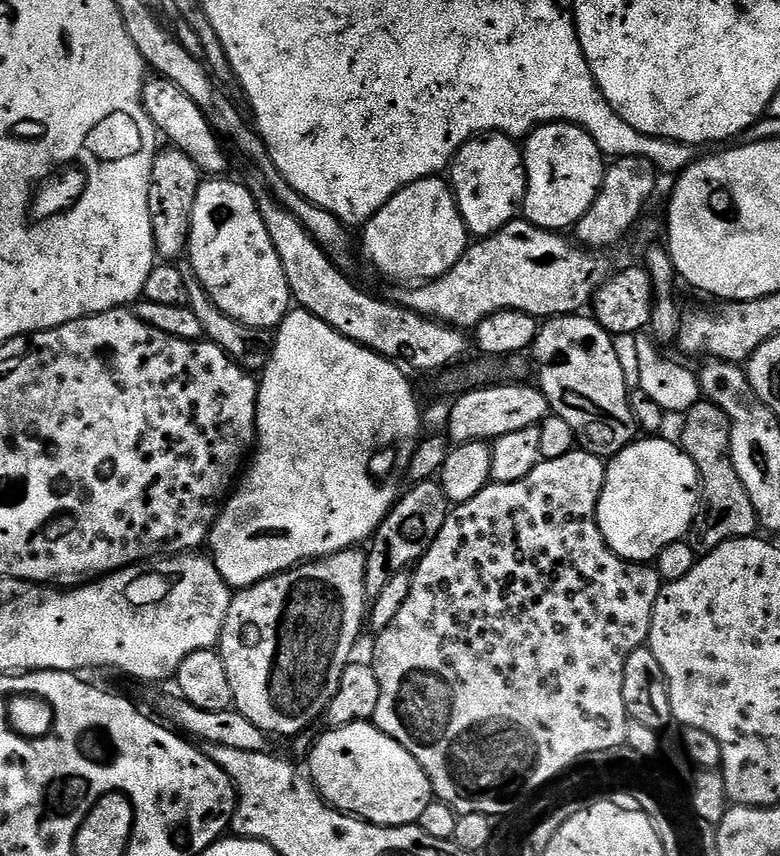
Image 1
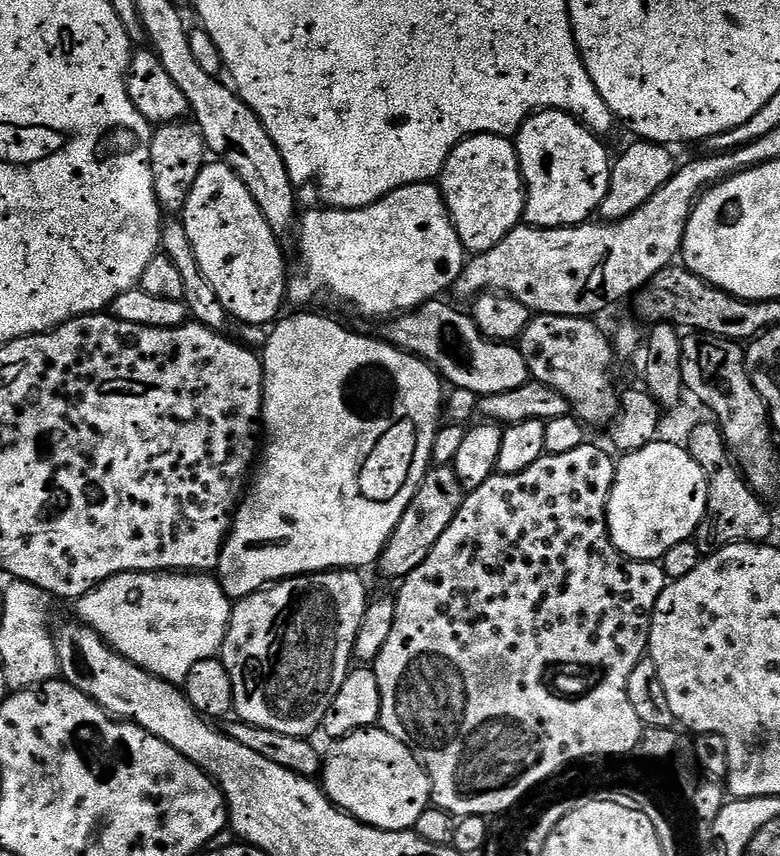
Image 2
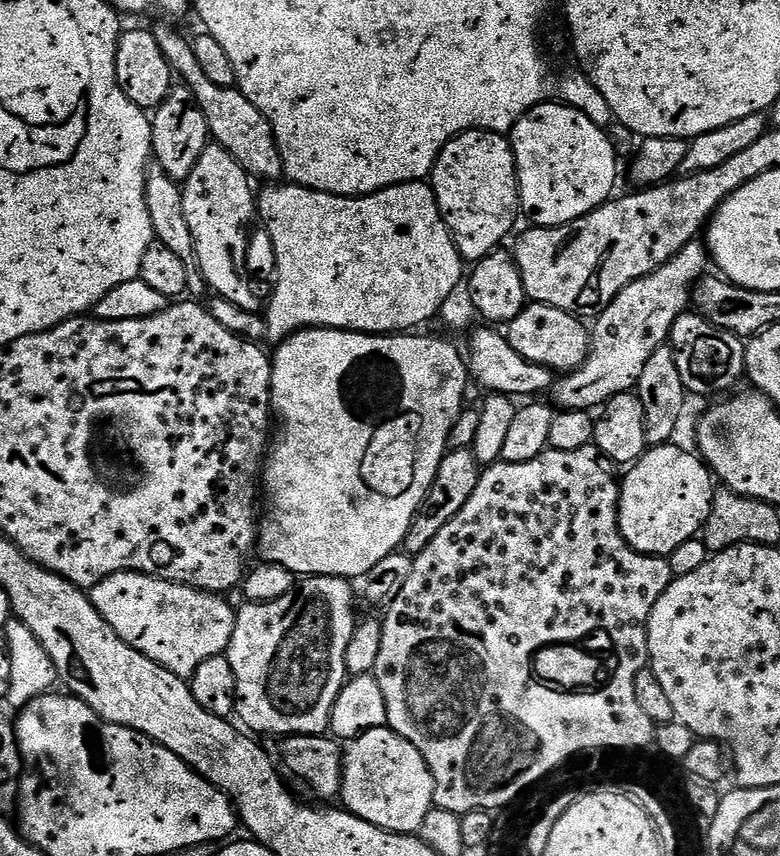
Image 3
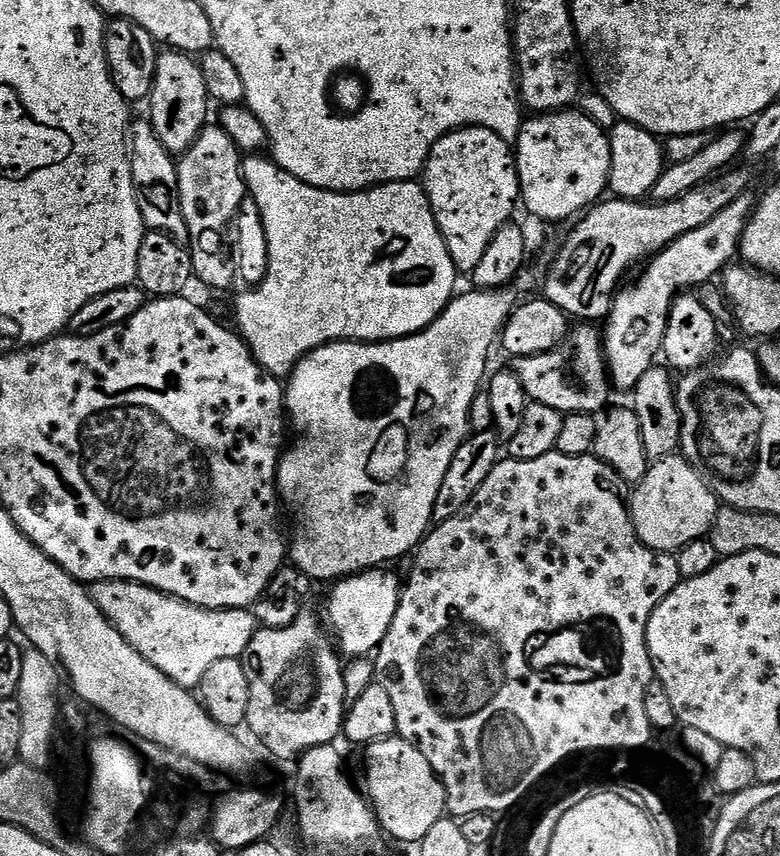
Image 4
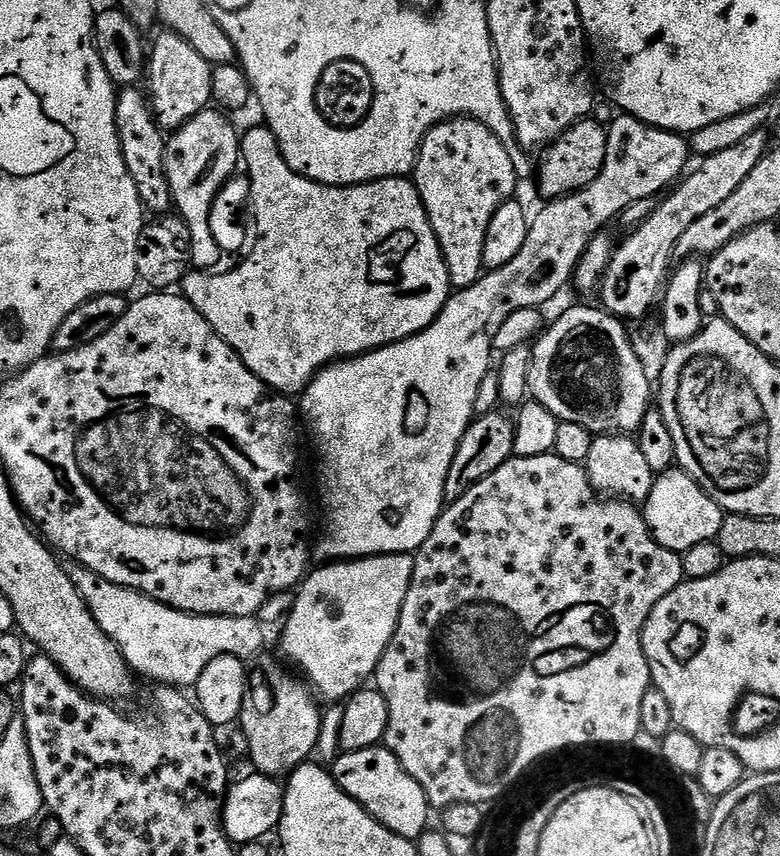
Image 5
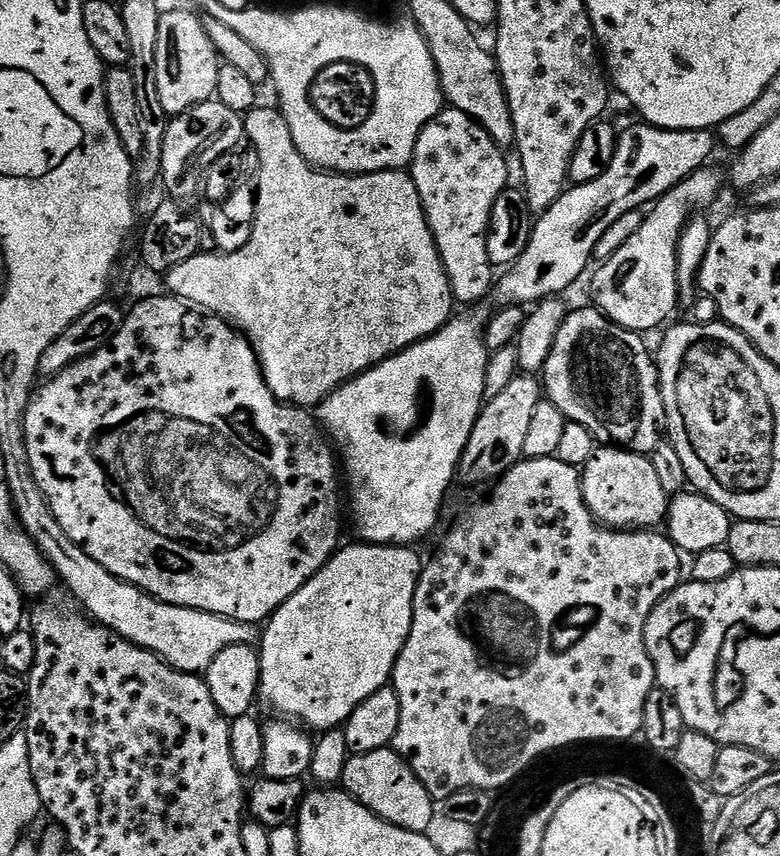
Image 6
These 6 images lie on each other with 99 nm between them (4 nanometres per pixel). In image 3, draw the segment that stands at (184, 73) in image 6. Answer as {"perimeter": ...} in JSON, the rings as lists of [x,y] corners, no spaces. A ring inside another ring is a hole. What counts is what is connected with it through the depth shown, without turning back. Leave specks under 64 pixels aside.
{"perimeter":[[[183,86],[173,87],[159,108],[155,109],[152,121],[152,155],[159,171],[177,182],[186,182],[190,174],[194,174],[194,166],[198,166],[198,158],[202,158],[208,149],[210,137],[206,114],[196,105],[194,94]]]}

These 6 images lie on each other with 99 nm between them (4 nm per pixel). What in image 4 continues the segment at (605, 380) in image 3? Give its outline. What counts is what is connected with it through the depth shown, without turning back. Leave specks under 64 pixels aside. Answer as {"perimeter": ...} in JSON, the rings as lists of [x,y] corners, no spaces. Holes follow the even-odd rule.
{"perimeter":[[[748,194],[739,196],[730,202],[730,206],[710,218],[706,226],[698,226],[698,230],[690,230],[682,234],[682,238],[667,244],[647,261],[648,273],[633,288],[625,287],[615,297],[602,328],[604,358],[615,387],[617,384],[627,390],[635,389],[638,378],[657,363],[664,346],[668,315],[677,296],[696,290],[699,284],[710,283],[715,276],[717,279],[735,261],[732,259],[737,259],[744,228],[750,223],[748,215],[754,212],[754,200],[752,202],[750,197]]]}

